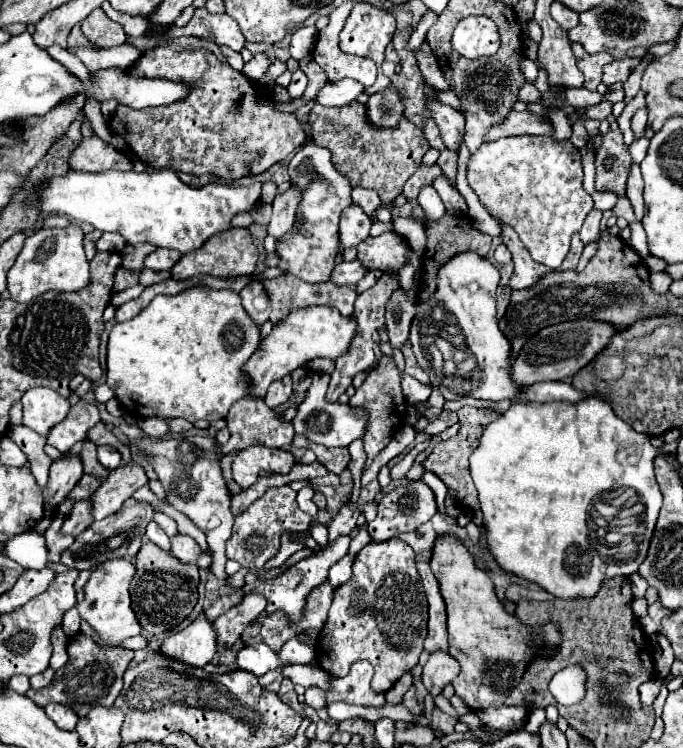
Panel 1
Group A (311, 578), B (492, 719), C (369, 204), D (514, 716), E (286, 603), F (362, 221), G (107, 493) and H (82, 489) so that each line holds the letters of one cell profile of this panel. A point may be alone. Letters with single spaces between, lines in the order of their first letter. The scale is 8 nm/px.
A E
B D
C
F
G
H

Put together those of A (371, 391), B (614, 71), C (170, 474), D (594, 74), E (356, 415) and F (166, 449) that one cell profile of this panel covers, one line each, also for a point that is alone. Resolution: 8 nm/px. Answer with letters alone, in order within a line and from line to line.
A
B
C F
D
E

